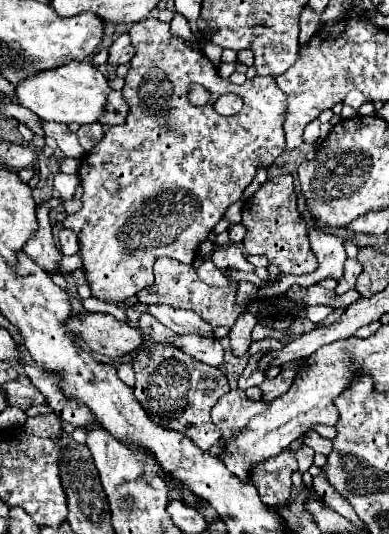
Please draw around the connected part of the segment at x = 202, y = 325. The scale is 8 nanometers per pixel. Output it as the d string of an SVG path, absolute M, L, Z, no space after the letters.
M136 304L136 312L150 312L154 318L158 318L166 328L170 328L176 334L200 334L204 338L216 338L214 328L204 322L196 312L192 310L182 310L182 308L172 308L172 306L144 306Z

